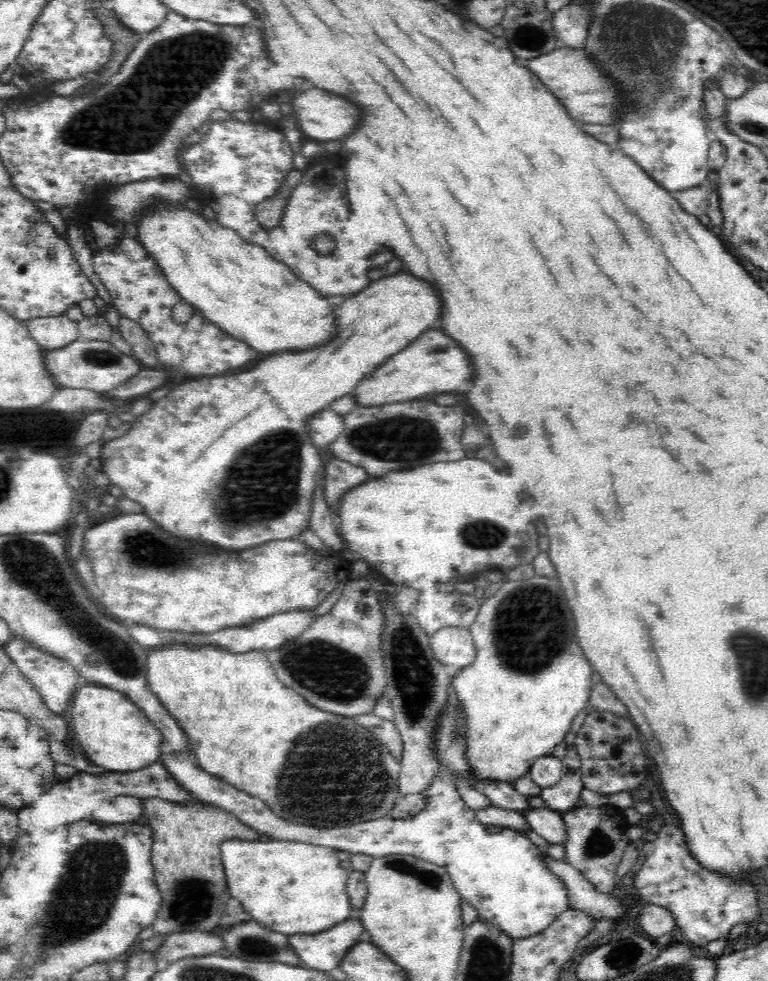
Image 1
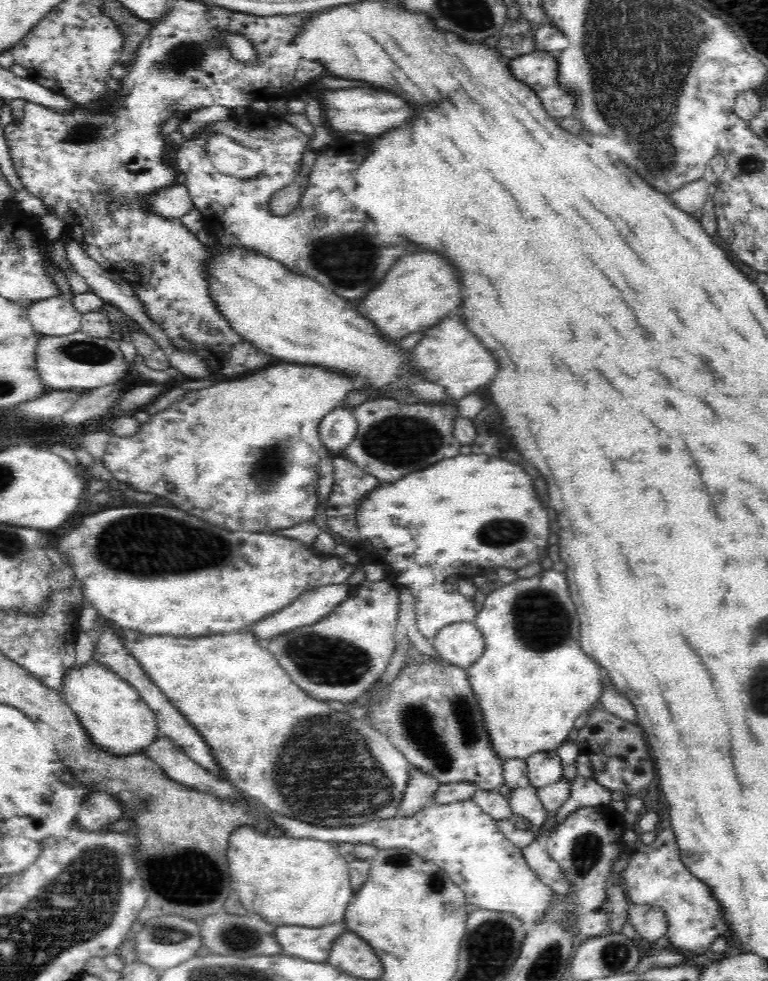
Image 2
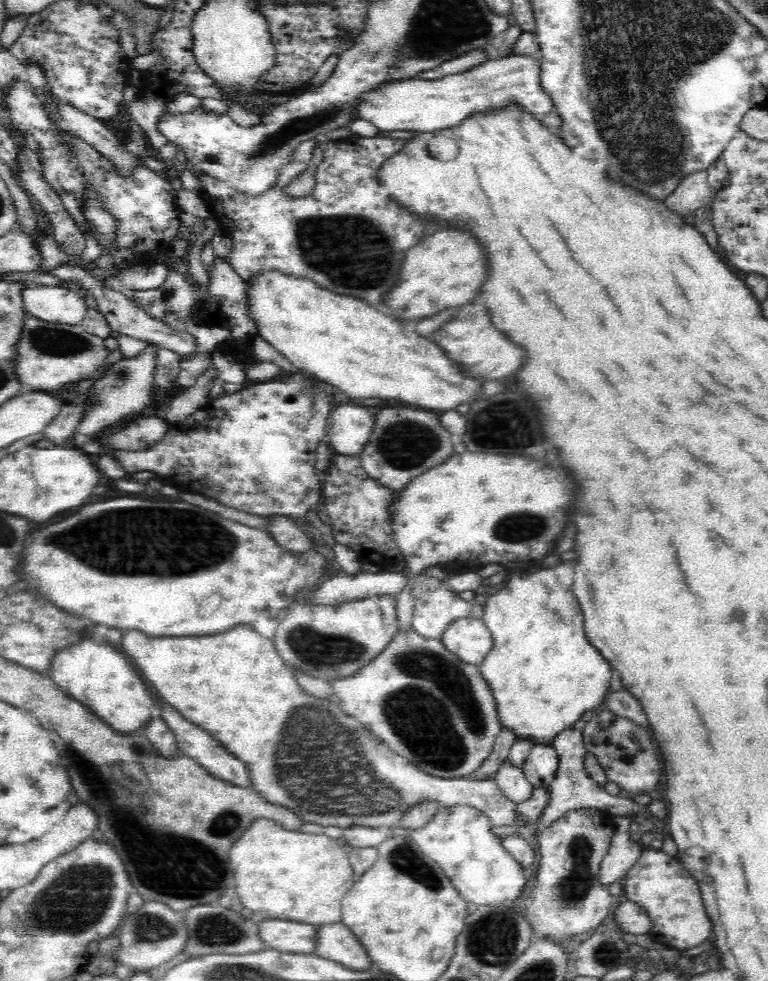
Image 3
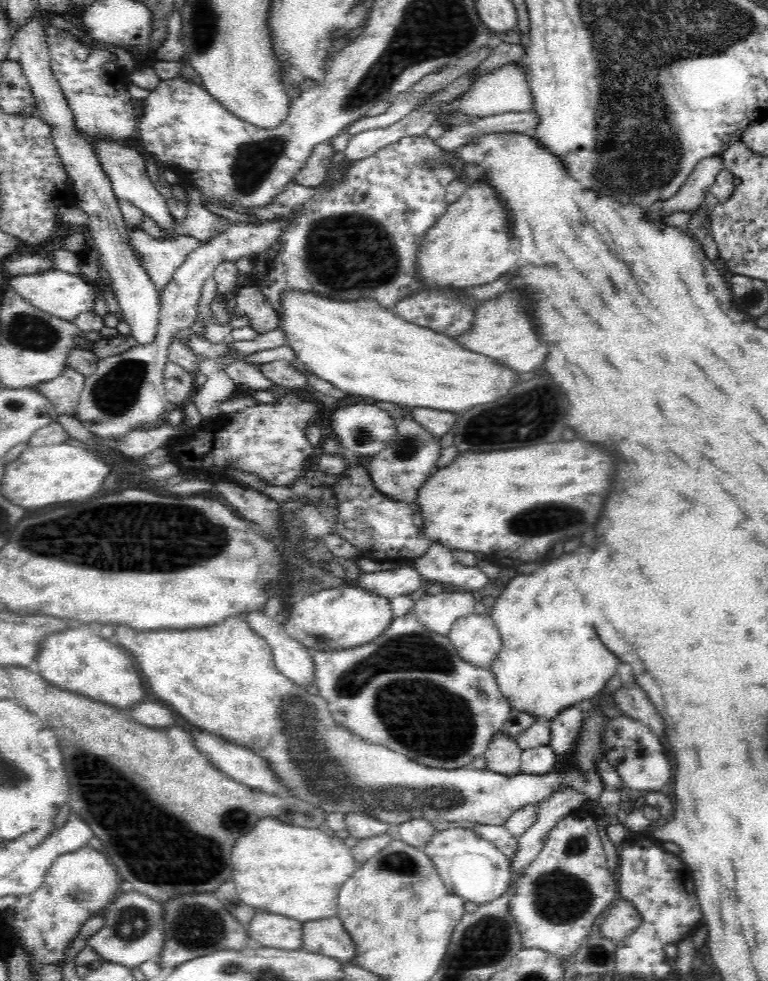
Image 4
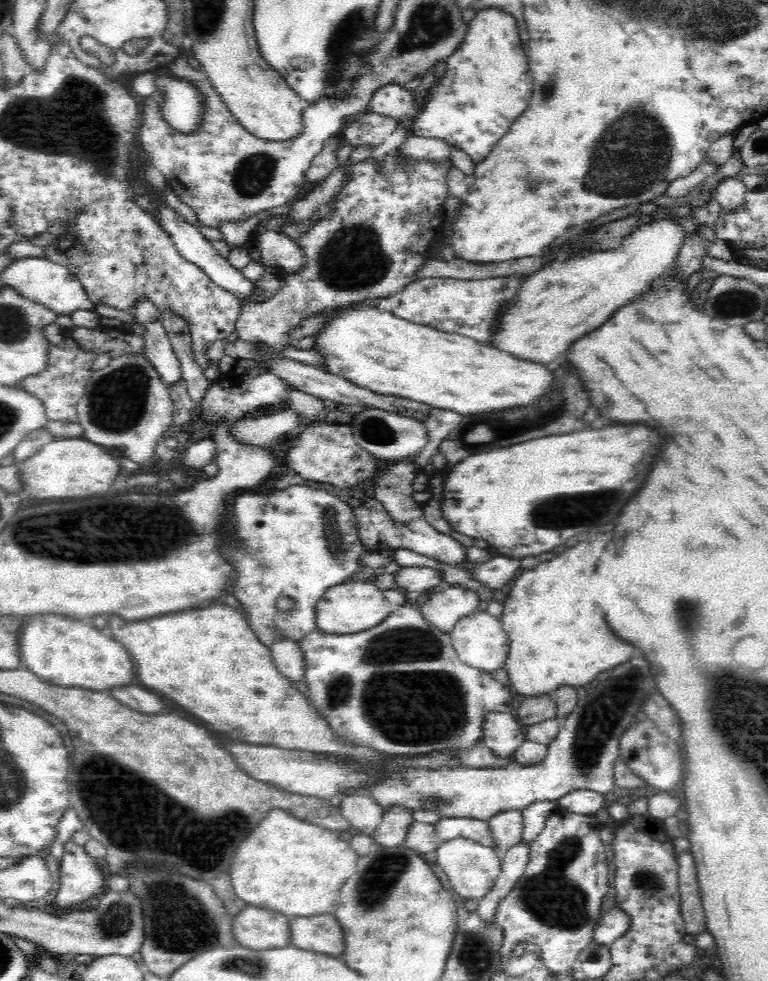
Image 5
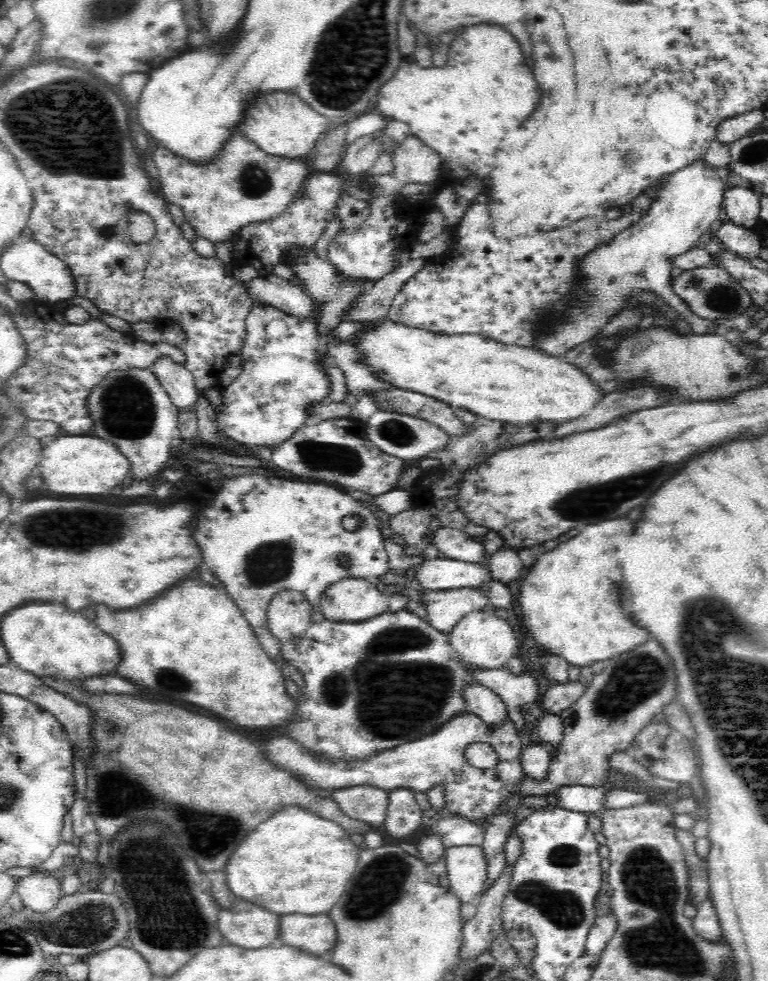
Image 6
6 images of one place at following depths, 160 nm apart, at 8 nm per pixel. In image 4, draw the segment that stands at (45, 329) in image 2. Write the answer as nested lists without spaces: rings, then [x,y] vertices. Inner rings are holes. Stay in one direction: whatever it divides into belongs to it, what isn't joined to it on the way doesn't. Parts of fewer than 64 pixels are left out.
[[[58,269],[34,274],[19,274],[9,278],[6,285],[36,308],[69,321],[80,313],[92,311],[93,302],[97,298],[91,282],[87,281],[86,278]]]

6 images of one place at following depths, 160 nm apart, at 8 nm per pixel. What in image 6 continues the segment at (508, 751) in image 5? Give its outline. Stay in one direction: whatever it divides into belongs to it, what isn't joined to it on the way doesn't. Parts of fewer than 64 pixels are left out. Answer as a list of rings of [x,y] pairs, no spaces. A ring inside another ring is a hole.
[[[468,683],[462,690],[465,707],[488,723],[488,725],[499,725],[508,717],[506,704],[492,691],[480,683]]]

